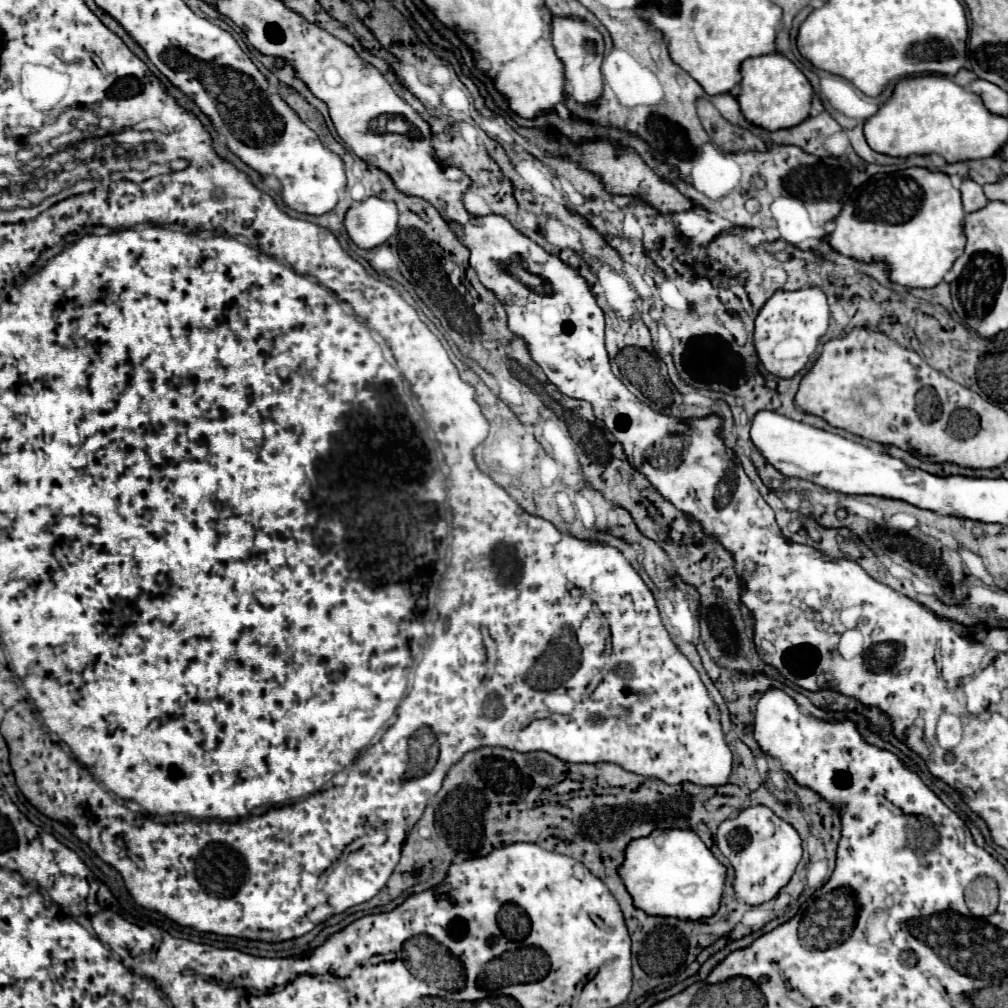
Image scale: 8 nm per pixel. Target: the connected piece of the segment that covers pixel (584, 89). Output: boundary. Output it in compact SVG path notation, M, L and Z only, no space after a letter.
M554 18L552 22L552 40L556 54L564 62L566 68L566 88L568 96L574 98L580 104L592 104L602 96L602 54L604 54L604 42L600 32L590 26L588 22L576 20L576 18Z

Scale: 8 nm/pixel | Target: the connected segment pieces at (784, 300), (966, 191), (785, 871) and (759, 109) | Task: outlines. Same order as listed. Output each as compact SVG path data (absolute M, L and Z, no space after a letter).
M802 288L796 292L776 292L760 308L754 322L754 346L764 368L778 378L796 376L816 352L820 338L828 328L828 302L820 288Z
M966 178L960 186L960 194L962 194L962 206L964 206L964 212L970 214L970 212L976 212L980 208L984 208L984 204L988 204L984 192L982 192L982 186L976 184L972 178Z
M750 806L736 818L724 820L718 828L716 844L734 866L736 896L750 906L772 900L788 884L802 858L798 832L766 806Z
M774 52L748 58L740 64L740 74L740 94L736 100L746 122L762 126L764 130L782 130L792 128L810 116L810 100L814 96L812 86L806 76L782 54Z

